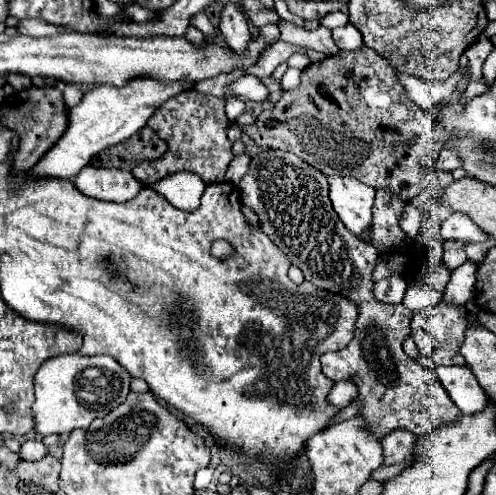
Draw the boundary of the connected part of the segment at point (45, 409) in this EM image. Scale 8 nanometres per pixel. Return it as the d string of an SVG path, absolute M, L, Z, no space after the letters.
M74 352L74 354L62 354L56 358L50 358L40 366L34 378L34 386L36 386L36 402L32 404L34 430L42 436L70 434L76 428L86 430L92 424L92 420L106 416L110 410L114 410L126 400L130 392L130 382L132 382L132 376L120 364L116 364L112 356L80 356L80 352Z

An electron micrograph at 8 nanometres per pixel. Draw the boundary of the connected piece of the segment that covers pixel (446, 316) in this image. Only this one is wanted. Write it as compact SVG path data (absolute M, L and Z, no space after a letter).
M438 302L426 310L420 310L412 318L412 338L420 350L420 354L432 358L436 364L458 364L466 366L464 356L460 356L460 344L464 344L464 332L468 324L480 324L476 314L468 312L464 306L452 306L446 302Z

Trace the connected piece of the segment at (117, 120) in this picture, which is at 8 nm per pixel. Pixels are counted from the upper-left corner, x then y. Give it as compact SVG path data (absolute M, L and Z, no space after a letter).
M148 78L132 80L124 88L112 88L112 86L96 86L90 88L82 102L74 106L68 112L68 128L62 134L62 138L48 150L40 162L32 168L28 176L32 178L64 178L74 180L78 172L102 150L130 138L132 134L140 132L140 128L146 126L146 120L152 116L152 112L166 102L168 98L190 90L192 84L188 82L176 82L176 84L164 84Z

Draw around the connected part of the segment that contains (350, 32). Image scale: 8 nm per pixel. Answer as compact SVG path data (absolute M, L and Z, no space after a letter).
M346 24L346 26L340 26L340 28L334 28L334 30L332 30L332 36L334 36L334 42L338 44L340 50L362 48L362 44L364 44L360 32L358 32L356 26L352 26L352 24Z

